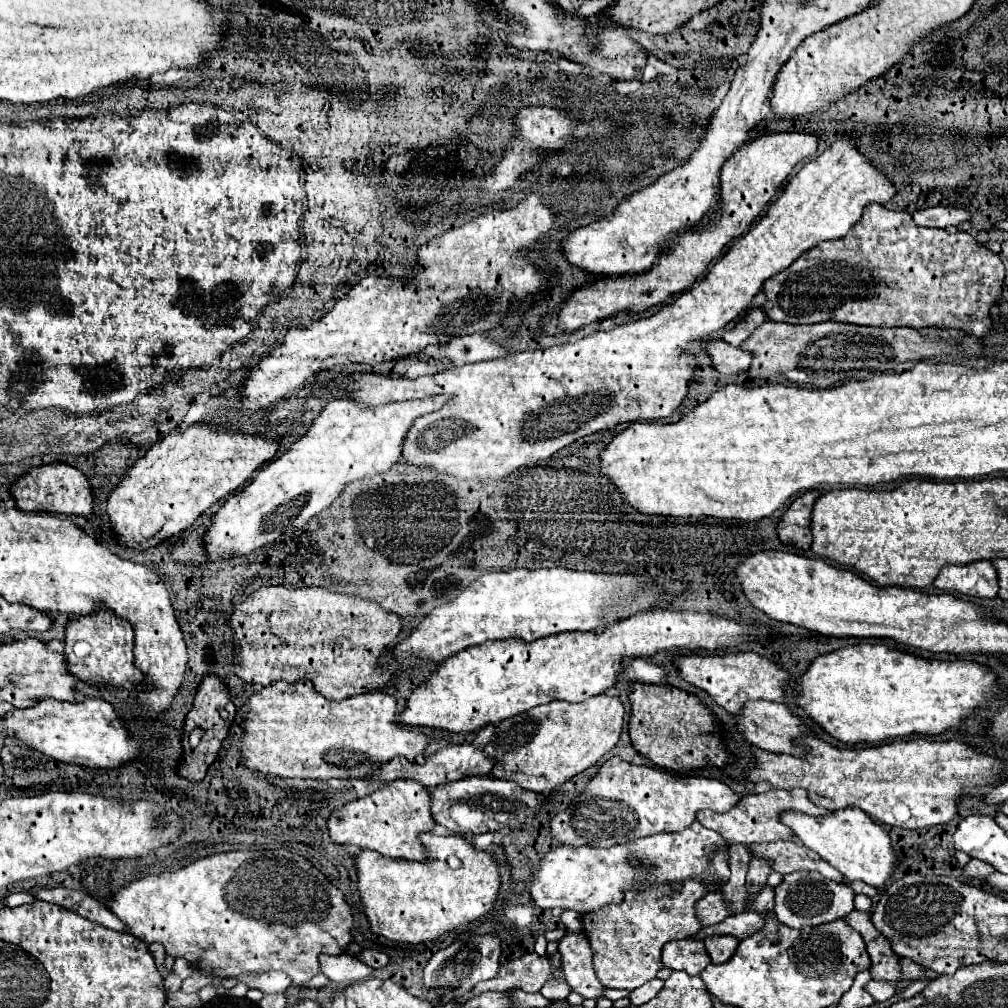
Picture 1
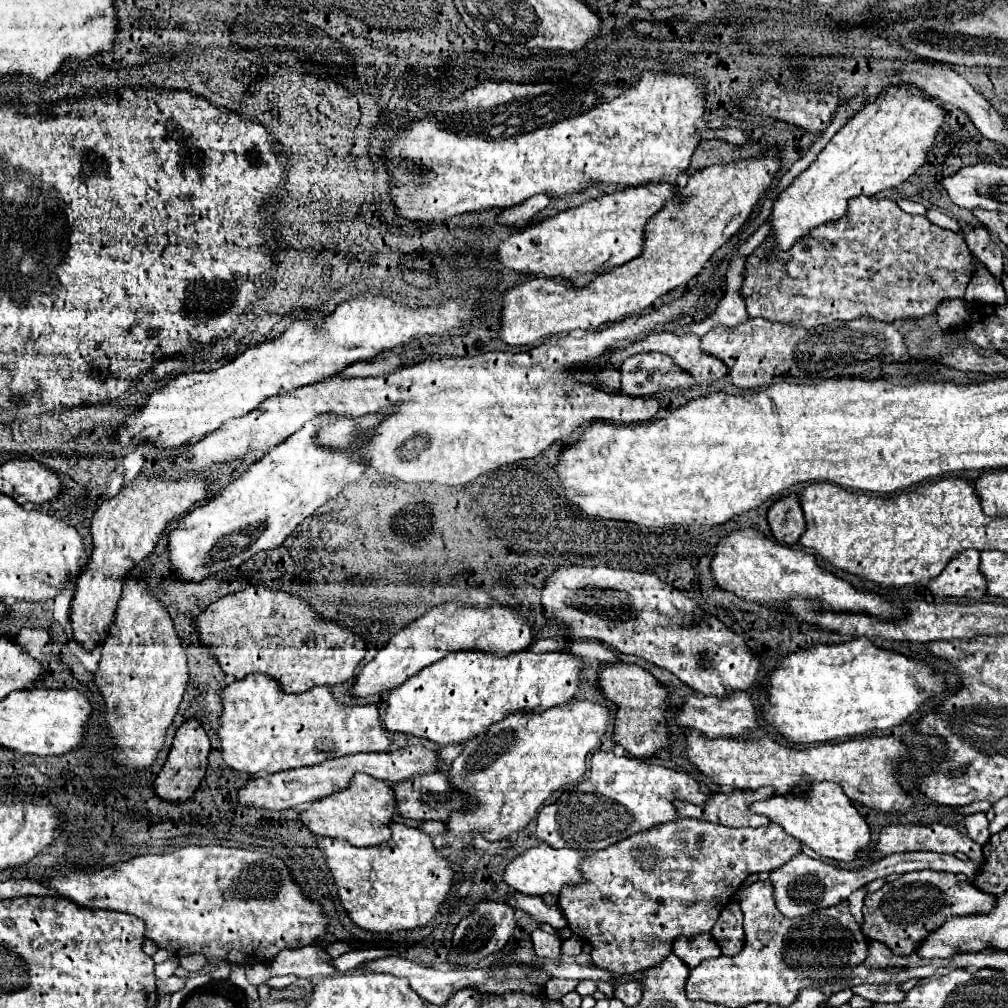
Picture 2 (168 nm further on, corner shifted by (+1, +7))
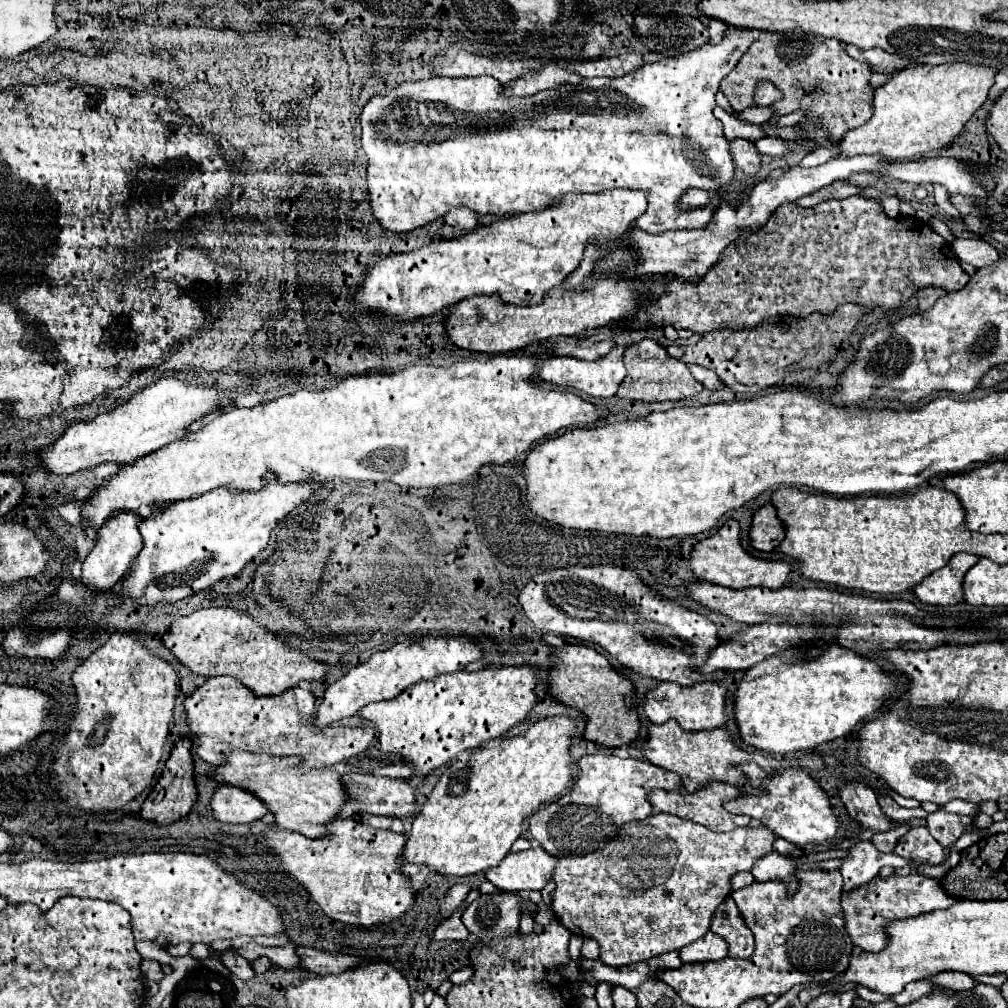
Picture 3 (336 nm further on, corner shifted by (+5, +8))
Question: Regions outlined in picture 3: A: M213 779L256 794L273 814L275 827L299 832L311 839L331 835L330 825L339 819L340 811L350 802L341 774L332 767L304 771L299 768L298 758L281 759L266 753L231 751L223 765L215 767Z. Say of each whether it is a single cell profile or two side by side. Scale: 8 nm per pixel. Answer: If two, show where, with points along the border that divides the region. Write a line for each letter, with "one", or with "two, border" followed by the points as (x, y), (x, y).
A: one

